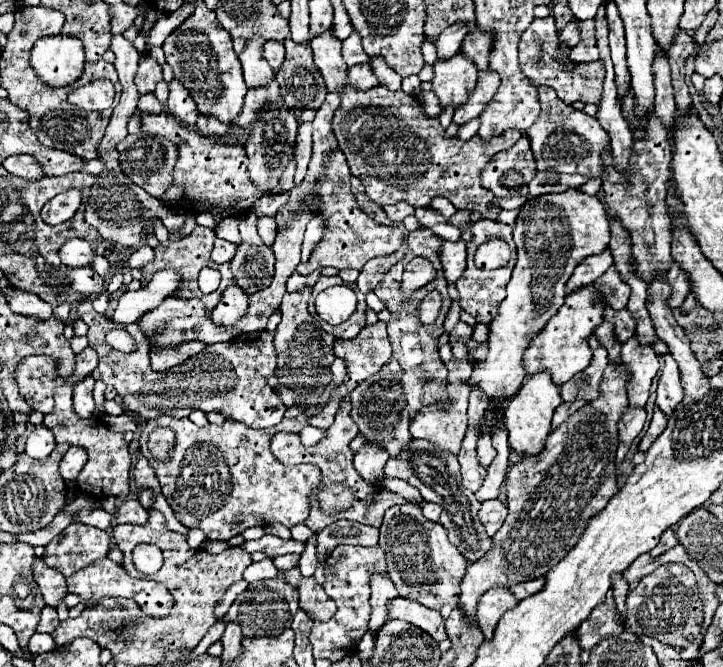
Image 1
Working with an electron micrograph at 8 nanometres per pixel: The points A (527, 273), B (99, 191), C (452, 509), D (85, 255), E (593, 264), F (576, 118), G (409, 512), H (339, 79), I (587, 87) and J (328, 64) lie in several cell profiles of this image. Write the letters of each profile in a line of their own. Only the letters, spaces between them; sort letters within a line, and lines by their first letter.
A
B
C
D
E
F
G
H J
I

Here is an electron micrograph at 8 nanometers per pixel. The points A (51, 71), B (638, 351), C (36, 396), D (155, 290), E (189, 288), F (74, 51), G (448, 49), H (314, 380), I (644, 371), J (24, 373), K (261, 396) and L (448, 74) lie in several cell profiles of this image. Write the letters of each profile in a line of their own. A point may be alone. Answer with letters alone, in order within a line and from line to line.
A F
B I
C J
D
E
G
H
K
L

